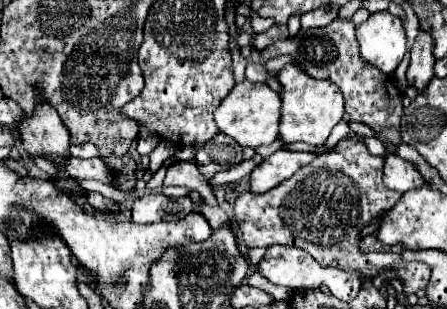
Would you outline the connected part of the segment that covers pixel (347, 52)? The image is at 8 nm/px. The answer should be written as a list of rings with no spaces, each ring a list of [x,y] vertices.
[[[334,19],[322,29],[300,29],[296,37],[288,37],[264,49],[262,55],[290,55],[294,63],[314,79],[326,79],[340,87],[344,93],[344,109],[352,121],[364,123],[376,131],[376,137],[398,149],[400,139],[400,117],[402,117],[402,93],[398,91],[392,75],[382,73],[378,67],[368,63],[358,49],[358,41],[354,37],[354,23],[350,19]]]

